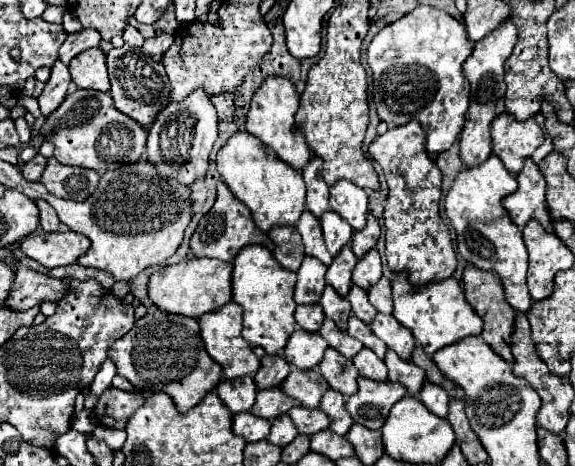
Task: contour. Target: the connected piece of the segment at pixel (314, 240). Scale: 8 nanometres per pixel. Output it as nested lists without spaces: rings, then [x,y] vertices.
[[[304,209],[302,217],[298,219],[296,229],[298,229],[300,237],[302,237],[304,247],[306,247],[306,255],[312,255],[312,257],[320,259],[324,265],[330,265],[330,263],[332,263],[332,255],[330,255],[328,249],[326,249],[324,237],[322,237],[320,219],[314,217],[308,209]]]

